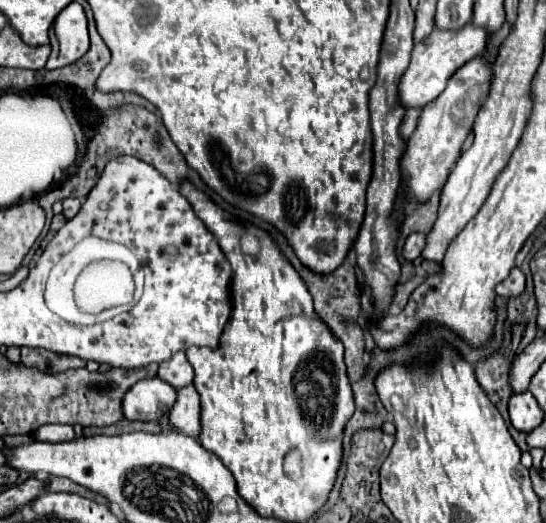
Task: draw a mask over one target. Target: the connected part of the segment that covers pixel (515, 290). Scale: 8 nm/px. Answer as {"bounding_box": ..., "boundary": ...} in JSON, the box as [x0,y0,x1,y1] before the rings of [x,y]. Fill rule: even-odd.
{"bounding_box":[497,268,525,300],"boundary":[[[519,268],[511,270],[509,278],[503,280],[503,282],[497,286],[497,294],[499,294],[501,298],[505,298],[505,300],[509,300],[509,298],[519,298],[523,290],[525,290],[525,274],[523,274]]]}

